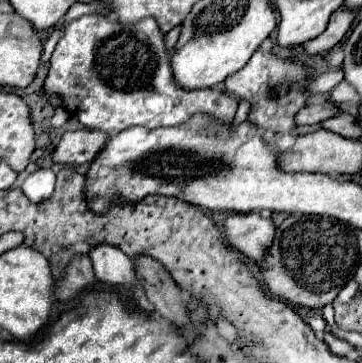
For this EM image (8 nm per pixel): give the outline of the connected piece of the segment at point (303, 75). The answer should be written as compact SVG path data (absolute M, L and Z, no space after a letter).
M257 50L239 72L225 80L225 90L241 100L251 102L251 112L247 118L251 124L287 134L295 130L295 114L309 102L309 82L313 76L315 72L311 66L301 66L295 60L283 60L271 52Z

